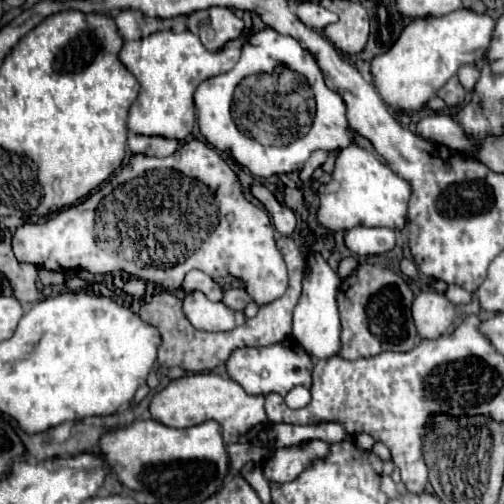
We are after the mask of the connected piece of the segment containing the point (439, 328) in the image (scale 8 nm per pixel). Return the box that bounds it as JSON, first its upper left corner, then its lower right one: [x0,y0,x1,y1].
[412,293,456,339]

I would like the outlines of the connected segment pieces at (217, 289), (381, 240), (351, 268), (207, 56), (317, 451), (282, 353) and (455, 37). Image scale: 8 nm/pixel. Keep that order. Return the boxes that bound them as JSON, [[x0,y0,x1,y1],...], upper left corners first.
[[182,271,222,301],[346,227,396,257],[338,257,358,279],[120,31,246,141],[264,441,328,483],[226,341,312,395],[372,7,496,111]]

